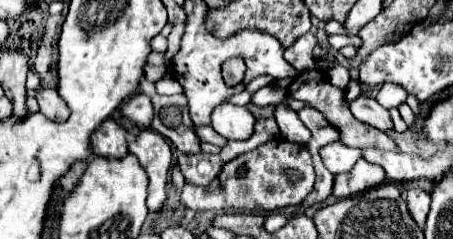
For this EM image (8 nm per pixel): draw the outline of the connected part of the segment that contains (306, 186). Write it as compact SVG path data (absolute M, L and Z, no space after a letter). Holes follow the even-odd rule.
M272 139L254 151L242 153L230 163L224 165L224 169L218 175L218 187L214 191L208 191L208 187L196 187L192 183L186 183L182 189L182 203L190 209L220 209L220 211L258 211L268 213L274 209L284 209L290 205L298 205L306 199L306 195L312 191L314 185L314 165L312 157L300 157L300 145L290 143L286 139ZM284 167L298 169L304 179L296 185L292 185L286 175L282 173Z

